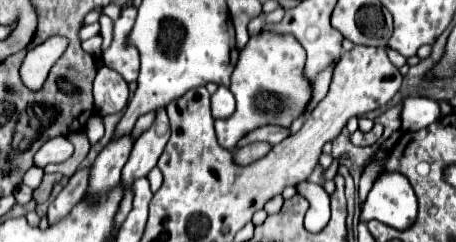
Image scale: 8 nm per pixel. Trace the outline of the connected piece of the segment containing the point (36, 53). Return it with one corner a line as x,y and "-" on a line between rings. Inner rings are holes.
51,36
43,44
37,44
27,52
21,66
21,78
31,90
37,90
45,82
51,66
63,54
65,46
67,40
63,40
61,36

